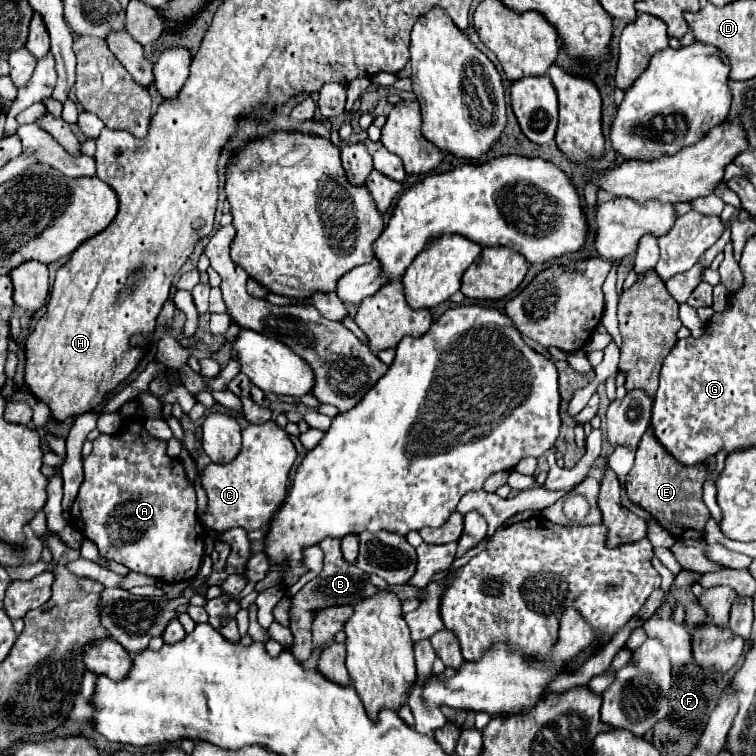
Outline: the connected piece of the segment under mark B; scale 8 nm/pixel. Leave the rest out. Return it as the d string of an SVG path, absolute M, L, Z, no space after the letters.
M323 539L323 543L319 543L321 549L325 551L325 561L323 561L323 569L317 575L317 579L311 579L309 583L305 583L301 587L299 593L295 593L291 597L291 609L289 609L289 629L293 633L293 643L289 647L289 651L295 655L295 659L299 663L305 663L311 655L311 621L315 617L315 611L333 607L333 605L357 605L359 601L373 597L377 591L377 587L369 581L369 577L363 579L363 571L359 571L359 567L347 563L341 555L341 547L337 539Z

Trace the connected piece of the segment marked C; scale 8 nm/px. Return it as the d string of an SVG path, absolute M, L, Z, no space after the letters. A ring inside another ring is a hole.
M273 421L261 425L249 425L243 431L243 447L241 453L227 465L209 463L201 475L201 487L207 493L207 511L201 521L207 529L227 531L231 527L243 527L245 531L261 529L265 523L263 499L267 497L267 521L271 521L273 513L283 503L289 487L289 471L297 459L295 445L291 443L285 429L275 425Z

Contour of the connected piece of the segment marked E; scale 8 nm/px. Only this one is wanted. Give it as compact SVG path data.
M647 431L637 447L635 463L627 473L627 495L635 505L649 511L675 539L703 539L705 523L709 521L709 509L703 503L703 483L705 467L679 467L679 463L655 443L651 431Z

